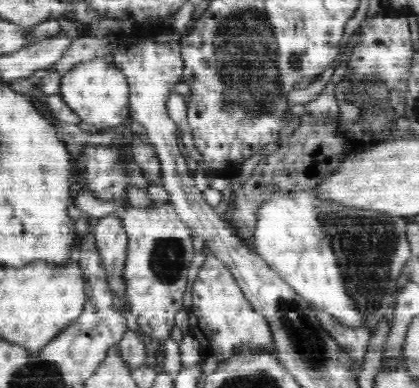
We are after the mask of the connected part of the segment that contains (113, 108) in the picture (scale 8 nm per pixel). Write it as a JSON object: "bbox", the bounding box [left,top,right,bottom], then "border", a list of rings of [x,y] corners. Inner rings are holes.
{"bbox":[60,58,131,129],"border":[[[102,58],[86,60],[75,65],[61,76],[60,93],[62,99],[83,122],[97,129],[106,129],[131,122],[129,116],[129,86],[125,75],[112,62]]]}

